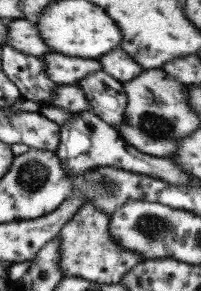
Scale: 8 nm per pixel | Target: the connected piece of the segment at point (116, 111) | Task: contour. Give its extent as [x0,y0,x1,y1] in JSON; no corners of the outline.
[76,70,127,130]

